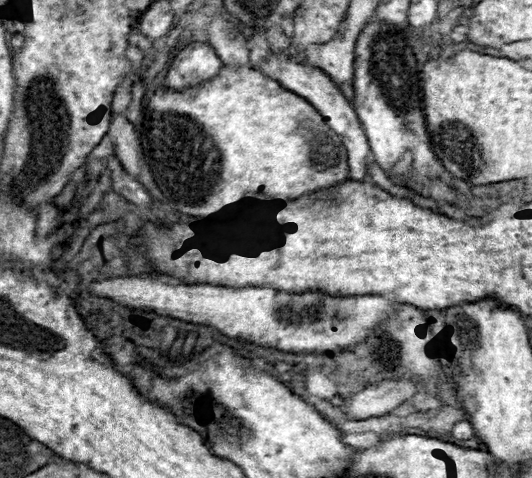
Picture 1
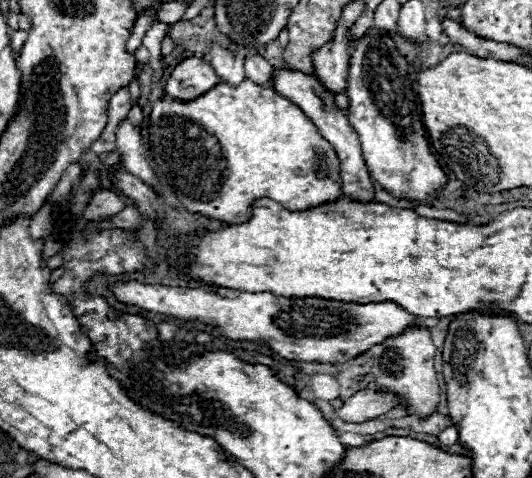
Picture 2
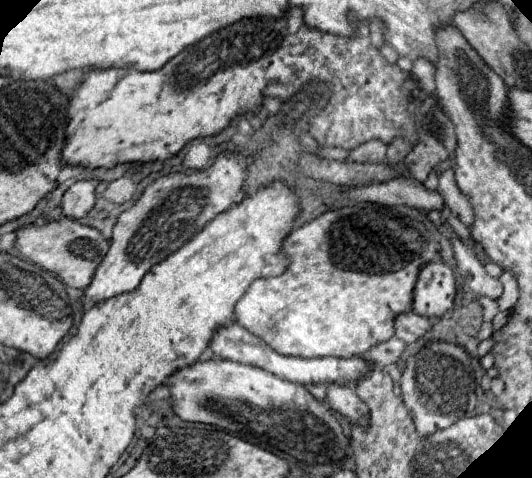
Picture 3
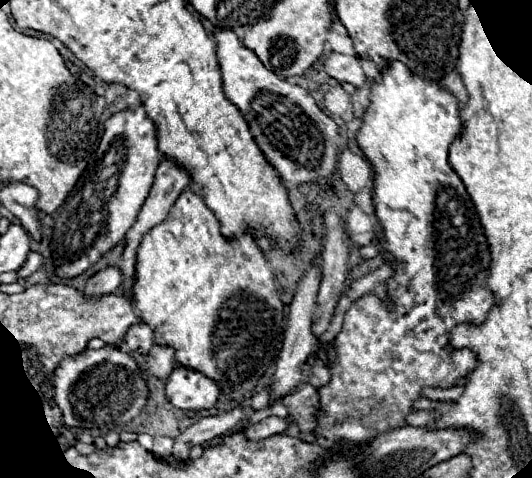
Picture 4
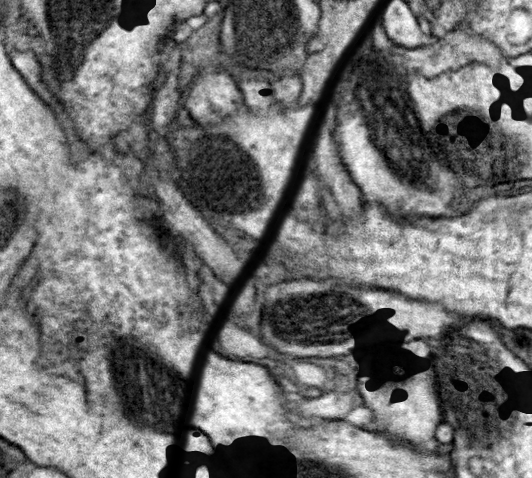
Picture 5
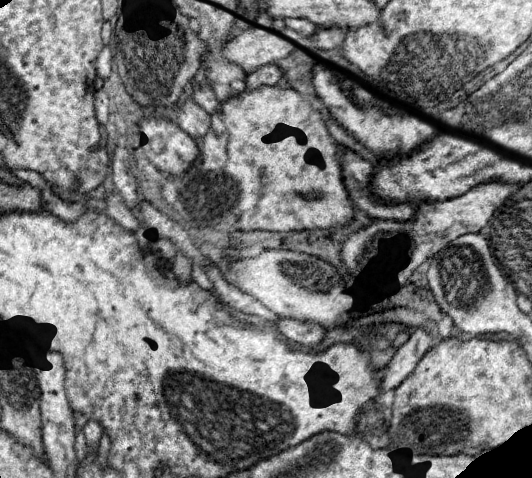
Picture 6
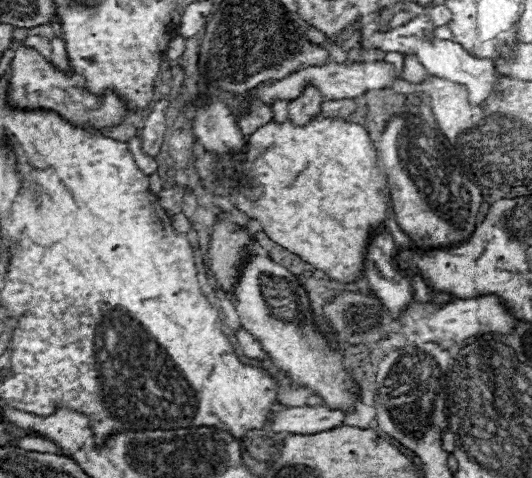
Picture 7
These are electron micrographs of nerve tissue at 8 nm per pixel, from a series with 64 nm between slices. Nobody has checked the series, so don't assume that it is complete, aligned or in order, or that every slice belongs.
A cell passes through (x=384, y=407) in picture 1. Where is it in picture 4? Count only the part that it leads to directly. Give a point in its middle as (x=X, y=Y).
(x=338, y=65)

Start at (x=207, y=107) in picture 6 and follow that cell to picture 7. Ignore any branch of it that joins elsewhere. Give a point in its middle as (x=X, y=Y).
(x=280, y=109)

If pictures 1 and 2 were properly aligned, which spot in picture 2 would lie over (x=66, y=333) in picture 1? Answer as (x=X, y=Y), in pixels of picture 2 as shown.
(x=61, y=334)

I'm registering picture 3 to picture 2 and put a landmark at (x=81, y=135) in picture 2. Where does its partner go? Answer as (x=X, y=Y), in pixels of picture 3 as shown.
(x=468, y=163)

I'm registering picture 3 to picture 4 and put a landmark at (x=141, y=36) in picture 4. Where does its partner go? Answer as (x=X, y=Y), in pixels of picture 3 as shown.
(x=88, y=403)

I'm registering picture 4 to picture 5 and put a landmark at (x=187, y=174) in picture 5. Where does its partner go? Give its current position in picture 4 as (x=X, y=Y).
(x=264, y=358)

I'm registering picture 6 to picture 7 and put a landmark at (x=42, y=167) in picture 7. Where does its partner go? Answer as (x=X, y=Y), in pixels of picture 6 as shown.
(x=40, y=274)

